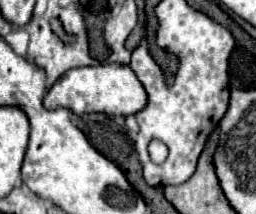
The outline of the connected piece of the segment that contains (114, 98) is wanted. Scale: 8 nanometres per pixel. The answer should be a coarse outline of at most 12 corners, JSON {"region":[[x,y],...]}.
{"region":[[130,66],[72,68],[44,106],[82,116],[138,114],[148,102]]}

